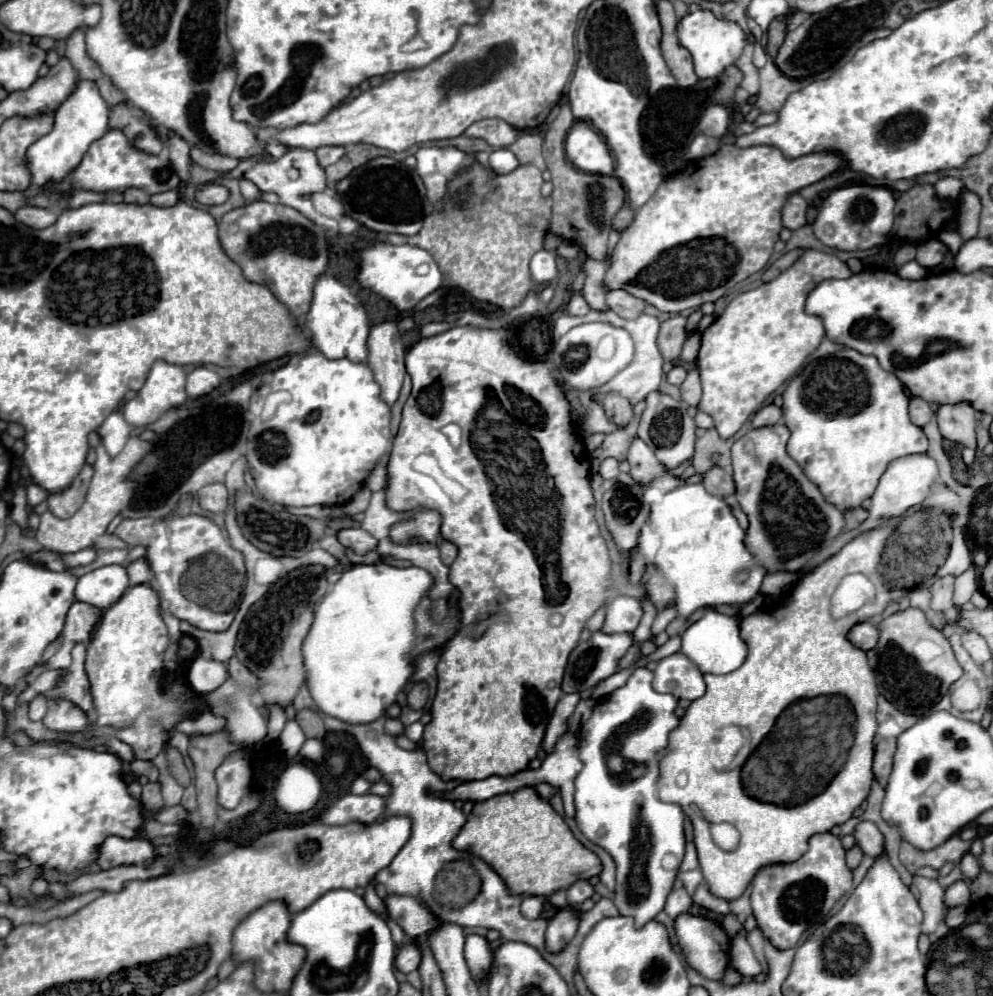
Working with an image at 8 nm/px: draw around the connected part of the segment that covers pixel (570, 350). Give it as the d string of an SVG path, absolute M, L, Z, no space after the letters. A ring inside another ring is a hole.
M590 322L572 328L552 348L552 362L560 376L574 390L596 390L624 370L634 356L634 344L624 328L608 322Z

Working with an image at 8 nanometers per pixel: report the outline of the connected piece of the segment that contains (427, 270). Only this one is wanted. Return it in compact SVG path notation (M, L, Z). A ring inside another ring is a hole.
M374 242L368 248L362 248L358 252L360 258L360 270L356 276L356 282L362 288L370 288L374 294L382 296L386 302L390 302L396 310L412 310L422 298L436 292L442 284L442 274L438 270L438 264L434 258L412 244L390 244L390 242Z

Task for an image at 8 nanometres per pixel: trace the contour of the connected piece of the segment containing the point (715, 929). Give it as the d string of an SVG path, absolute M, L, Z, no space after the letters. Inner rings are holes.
M680 914L674 920L674 930L678 938L678 946L682 948L682 954L686 958L686 964L710 980L720 980L730 964L730 936L724 932L724 928L708 918L692 916L692 914Z

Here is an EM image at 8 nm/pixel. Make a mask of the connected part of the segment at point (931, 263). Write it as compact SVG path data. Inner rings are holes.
M926 240L924 244L918 246L916 262L924 268L934 268L944 260L944 254L946 254L946 246L940 240Z

